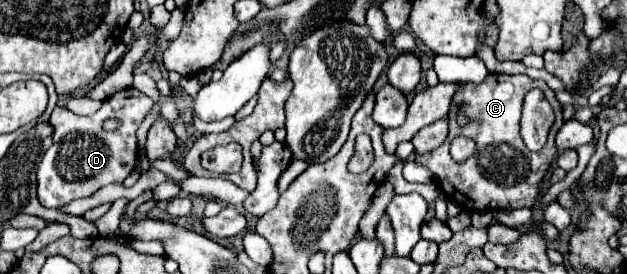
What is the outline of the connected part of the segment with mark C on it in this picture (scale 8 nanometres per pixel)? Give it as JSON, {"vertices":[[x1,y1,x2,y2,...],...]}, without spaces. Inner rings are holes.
{"vertices":[[488,74,480,84,472,84,472,82,462,84,454,94,448,112,450,134,446,138,446,144,442,144,442,148,434,152,416,156,416,162,426,166,438,178,438,184,444,190,444,194,454,202,458,202,462,208,482,212,482,210,498,210,498,208,534,206,540,194,540,186,558,156,558,150,554,146,554,136,564,124,564,120,562,120,560,102,552,98,554,92,546,86,546,96,550,102,554,102,556,122,548,134,546,146,540,152,530,152,520,138,520,98,526,96,526,92,532,88,540,88,540,82,528,78,526,74,506,76,504,80,500,80,498,74],[460,106,472,120,464,128,458,126,456,122,456,112],[456,136,466,136,476,142,476,152,462,164,456,164,450,156,450,140,454,140]]}

